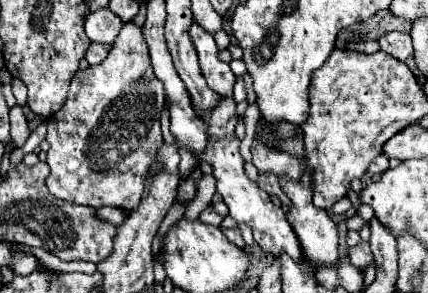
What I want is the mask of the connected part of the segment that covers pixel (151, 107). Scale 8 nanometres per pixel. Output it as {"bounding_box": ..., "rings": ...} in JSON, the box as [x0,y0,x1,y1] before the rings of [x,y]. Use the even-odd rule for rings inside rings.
{"bounding_box":[48,23,166,209],"rings":[[[126,23],[116,37],[110,55],[100,65],[78,71],[72,77],[64,107],[48,119],[48,191],[56,199],[94,209],[102,205],[136,209],[148,169],[156,159],[156,151],[164,143],[160,131],[160,111],[164,107],[164,101],[166,95],[162,83],[152,71],[142,29],[134,23]],[[112,125],[118,127],[114,133],[110,129]],[[126,131],[130,131],[130,137],[124,137]],[[96,135],[100,139],[104,137],[104,141],[116,139],[118,151],[102,151],[100,141],[100,147],[94,151],[92,145],[96,141]],[[124,143],[130,145],[128,151],[124,149]]]}

